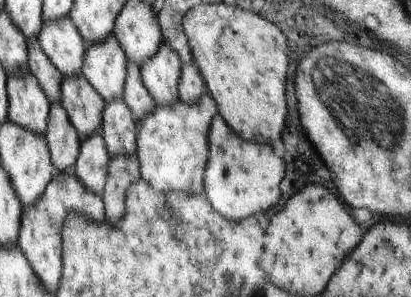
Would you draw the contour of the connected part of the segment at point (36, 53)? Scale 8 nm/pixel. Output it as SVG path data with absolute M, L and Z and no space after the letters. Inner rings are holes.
M37 39L35 41L27 41L27 55L29 71L33 73L33 77L43 87L50 103L53 103L55 99L60 97L60 85L63 75L55 69L51 59L47 59L47 55L39 47Z

